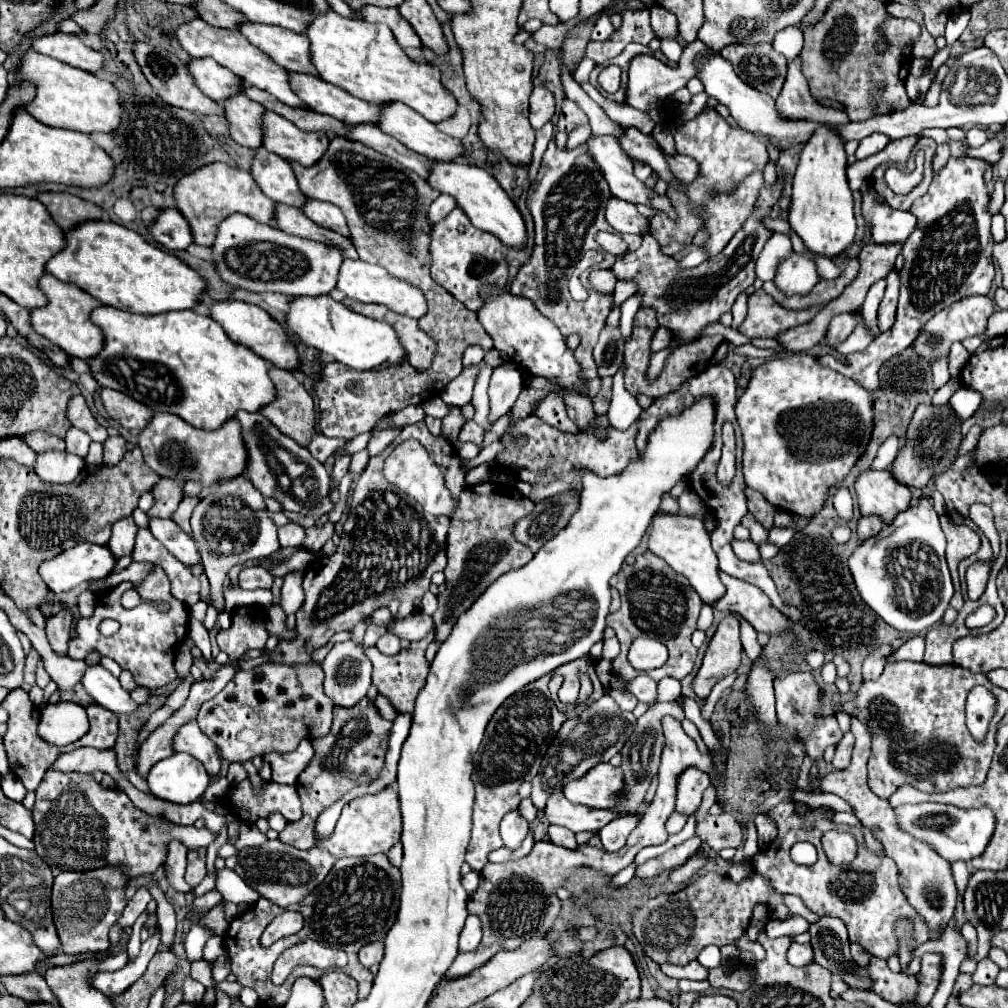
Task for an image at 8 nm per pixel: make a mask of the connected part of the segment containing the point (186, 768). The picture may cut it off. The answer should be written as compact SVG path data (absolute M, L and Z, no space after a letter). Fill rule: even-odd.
M174 753L150 769L146 783L154 797L176 805L188 805L200 799L210 779L200 761L188 753Z

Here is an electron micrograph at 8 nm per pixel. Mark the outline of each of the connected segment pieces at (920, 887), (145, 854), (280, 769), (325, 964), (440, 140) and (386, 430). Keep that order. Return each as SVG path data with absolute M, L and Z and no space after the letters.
M852 719L852 733L854 733L856 741L854 741L854 753L852 753L850 765L842 771L826 773L820 779L820 791L834 793L850 803L858 821L866 829L872 831L874 839L880 841L884 853L896 863L898 873L900 873L900 889L906 895L908 903L926 919L932 933L936 933L940 927L948 925L950 917L954 915L956 901L958 901L958 891L952 881L950 863L944 861L944 857L940 857L936 853L936 849L932 849L932 845L928 845L924 841L916 841L914 837L908 837L908 833L904 833L896 827L896 813L890 807L888 799L876 797L866 783L866 763L868 763L870 749L872 749L872 737L858 719Z
M46 771L42 783L36 789L36 803L32 807L34 823L36 823L36 853L50 865L52 871L88 871L100 869L106 865L120 867L122 873L130 879L142 875L154 875L154 871L164 865L168 855L170 841L180 841L188 851L208 847L218 839L218 835L208 829L196 829L192 825L174 825L160 821L156 817L146 815L128 799L128 795L120 789L104 789L92 775L88 773L62 773L62 771Z
M304 739L304 743L300 743L294 753L286 753L286 755L268 753L268 755L264 755L266 771L270 771L270 773L266 773L266 779L270 779L274 783L294 785L296 777L304 771L308 761L312 761L312 757L314 757L314 749L308 739Z
M306 941L306 943L298 943L296 947L286 949L280 959L274 965L272 971L272 983L280 985L284 983L284 979L288 977L288 973L296 967L296 965L314 965L318 969L342 969L347 965L348 957L342 949L328 947L316 943L316 941Z
M390 103L390 105L382 105L382 119L378 125L384 133L396 137L400 143L404 143L408 149L426 155L432 161L442 161L442 163L450 163L456 161L458 157L466 155L466 149L462 145L460 139L454 139L446 133L442 133L434 123L430 123L428 119L424 119L420 113L412 111L410 107L402 105L402 103Z
M380 421L378 425L380 425L380 431L374 431L372 441L368 443L368 453L370 453L370 457L380 455L380 451L384 451L384 449L398 437L398 433L400 433L400 429L388 427L384 421Z

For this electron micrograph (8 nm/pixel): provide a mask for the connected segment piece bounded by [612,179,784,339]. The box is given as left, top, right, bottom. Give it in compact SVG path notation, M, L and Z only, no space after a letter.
M776 179L774 187L762 187L752 209L748 221L738 229L738 233L730 239L726 249L722 249L716 257L710 257L702 265L694 269L680 269L676 259L666 257L660 253L660 245L652 235L646 235L640 249L632 251L628 257L618 257L612 271L618 279L636 279L638 287L644 291L642 305L650 305L658 313L658 323L672 329L682 339L694 339L708 323L720 319L722 313L730 311L736 297L754 283L754 265L764 247L770 239L772 231L762 225L766 217L770 217L774 205L782 195L782 181Z

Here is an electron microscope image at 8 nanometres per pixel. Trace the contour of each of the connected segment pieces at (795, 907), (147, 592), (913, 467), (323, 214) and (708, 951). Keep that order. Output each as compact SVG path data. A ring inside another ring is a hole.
M788 894L784 897L784 901L786 901L786 907L788 907L794 915L802 915L802 917L804 917L804 913L808 911L808 909L804 907L802 899L800 899L800 897L796 897L796 895Z
M154 565L140 585L135 586L129 581L124 581L120 585L116 585L112 591L96 595L96 609L94 609L92 617L86 617L86 619L82 617L76 621L76 637L70 639L68 657L84 661L92 651L98 651L102 657L112 657L122 669L130 671L134 681L140 687L154 691L154 689L160 689L160 687L172 683L174 679L178 679L178 673L174 669L174 649L188 635L188 617L190 617L188 607L170 593L168 575L164 573L164 569ZM132 588L138 591L138 595L142 597L142 603L134 609L124 609L120 605L120 597L124 591ZM156 601L168 603L168 611L166 613L160 611L156 607ZM104 619L118 621L120 631L110 637L102 635L98 631L98 625Z
M918 405L916 413L906 431L906 441L898 451L898 457L892 463L890 473L902 485L924 489L930 481L934 481L940 473L944 473L952 461L958 457L958 447L962 443L962 421L956 417L950 405L934 407L934 405Z
M306 199L306 205L302 207L302 211L306 213L308 219L312 219L316 225L326 227L330 231L336 231L344 237L352 237L346 225L346 219L342 215L342 211L336 205L324 203L324 201L316 201L316 199Z
M704 947L698 955L698 963L704 965L706 969L714 969L718 967L718 947Z

